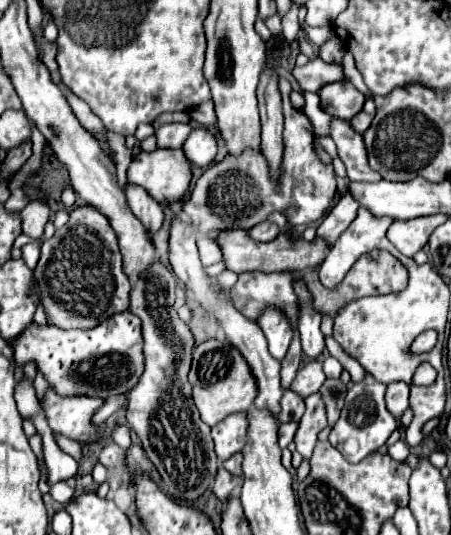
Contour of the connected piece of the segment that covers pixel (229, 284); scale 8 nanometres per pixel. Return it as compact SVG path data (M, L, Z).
M225 269L216 279L223 289L230 290L237 282L238 275L229 269Z

